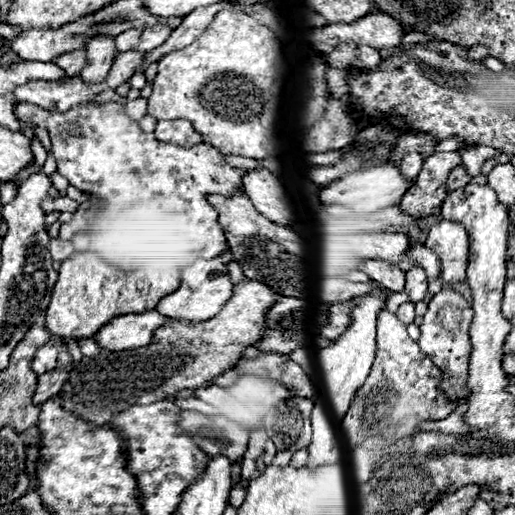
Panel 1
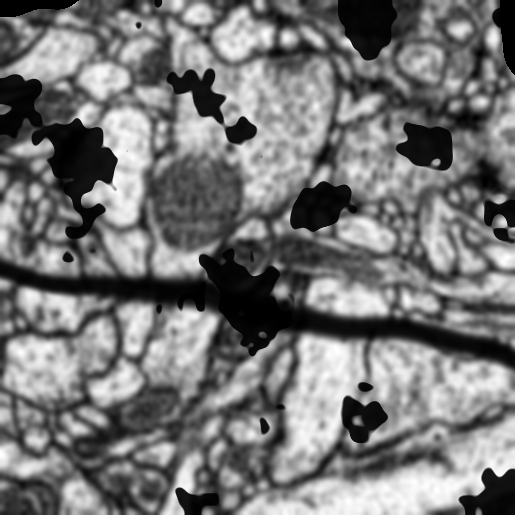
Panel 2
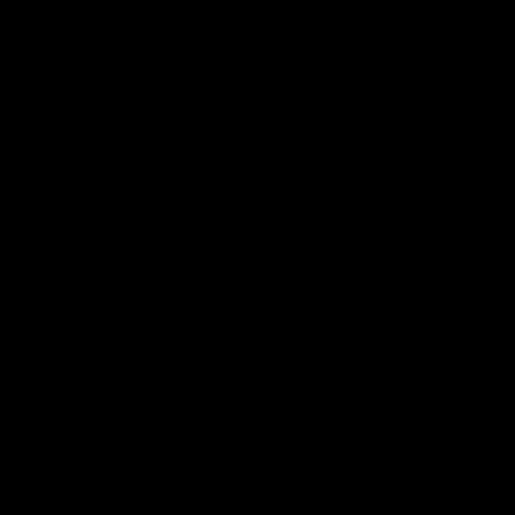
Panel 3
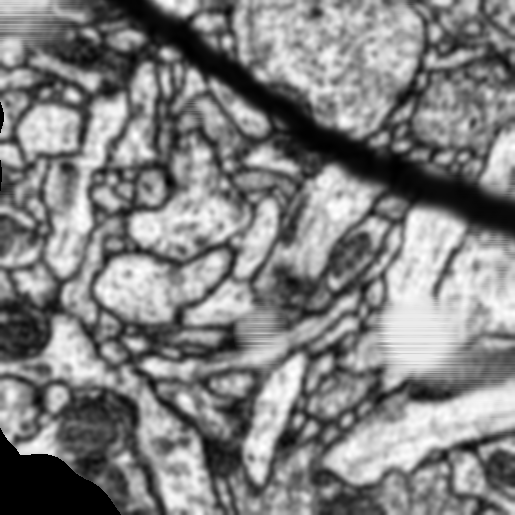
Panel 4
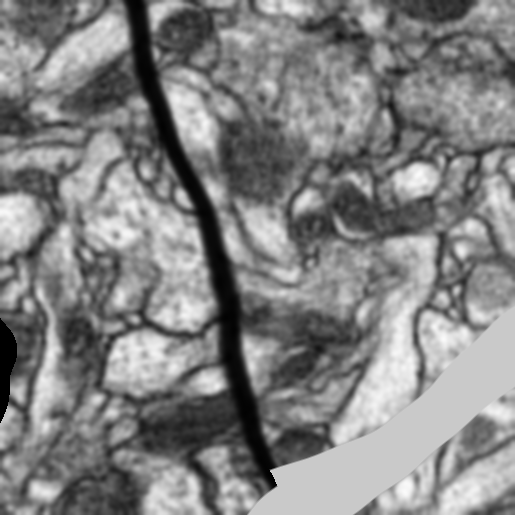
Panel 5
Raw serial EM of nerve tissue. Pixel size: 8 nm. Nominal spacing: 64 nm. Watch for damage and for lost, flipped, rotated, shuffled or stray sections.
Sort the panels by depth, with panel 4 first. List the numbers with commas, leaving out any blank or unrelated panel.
4, 2, 5, 1

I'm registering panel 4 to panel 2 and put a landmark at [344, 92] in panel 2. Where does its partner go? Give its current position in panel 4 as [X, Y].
[431, 44]

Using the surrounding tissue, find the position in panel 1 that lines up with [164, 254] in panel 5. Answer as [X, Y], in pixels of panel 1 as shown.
[127, 182]

